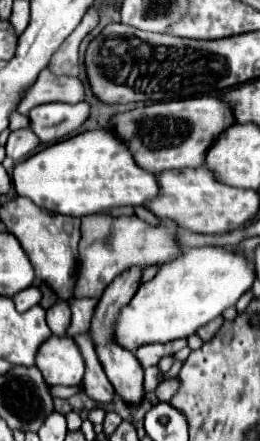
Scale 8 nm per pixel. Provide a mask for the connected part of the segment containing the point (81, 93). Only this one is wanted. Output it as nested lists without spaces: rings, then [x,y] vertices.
[[[45,67],[37,81],[23,93],[21,103],[17,105],[17,111],[21,115],[27,115],[33,107],[43,103],[79,103],[85,97],[85,83],[77,77],[63,77],[55,75]]]

